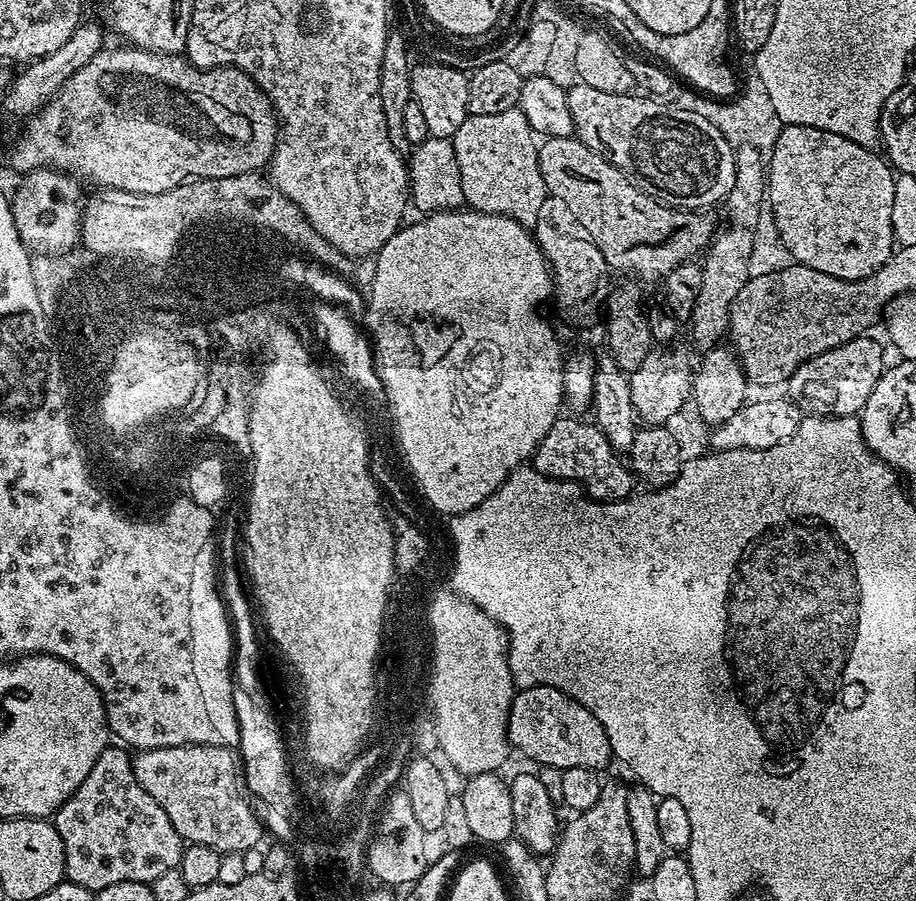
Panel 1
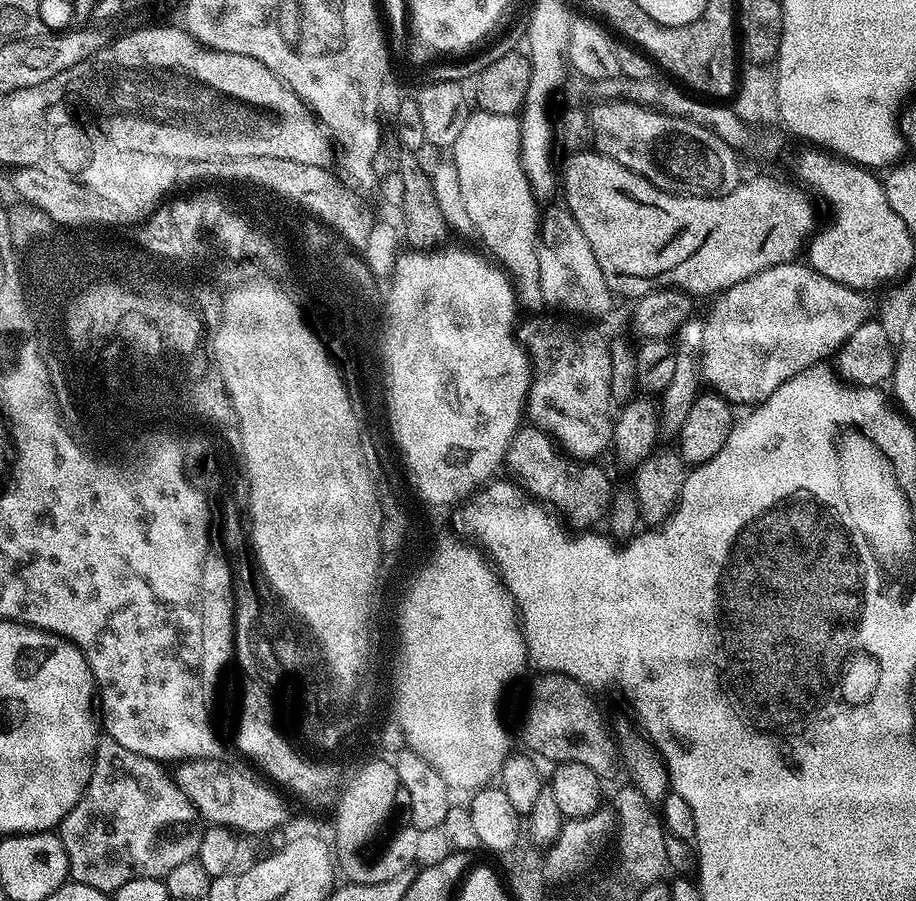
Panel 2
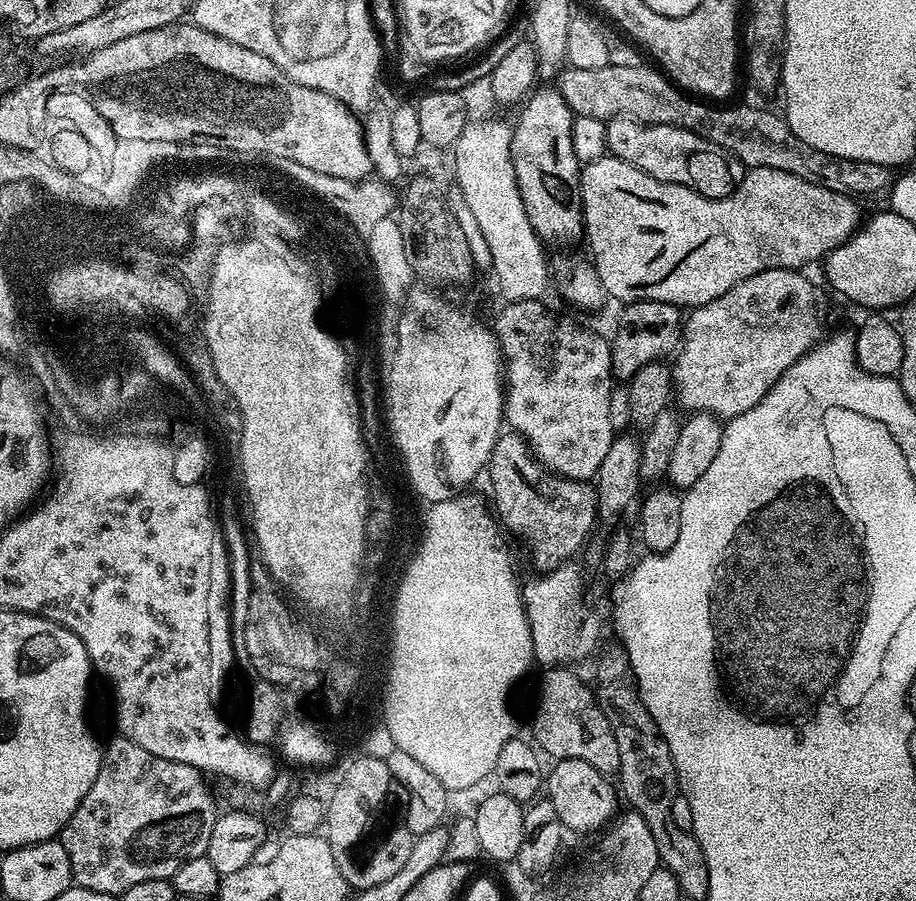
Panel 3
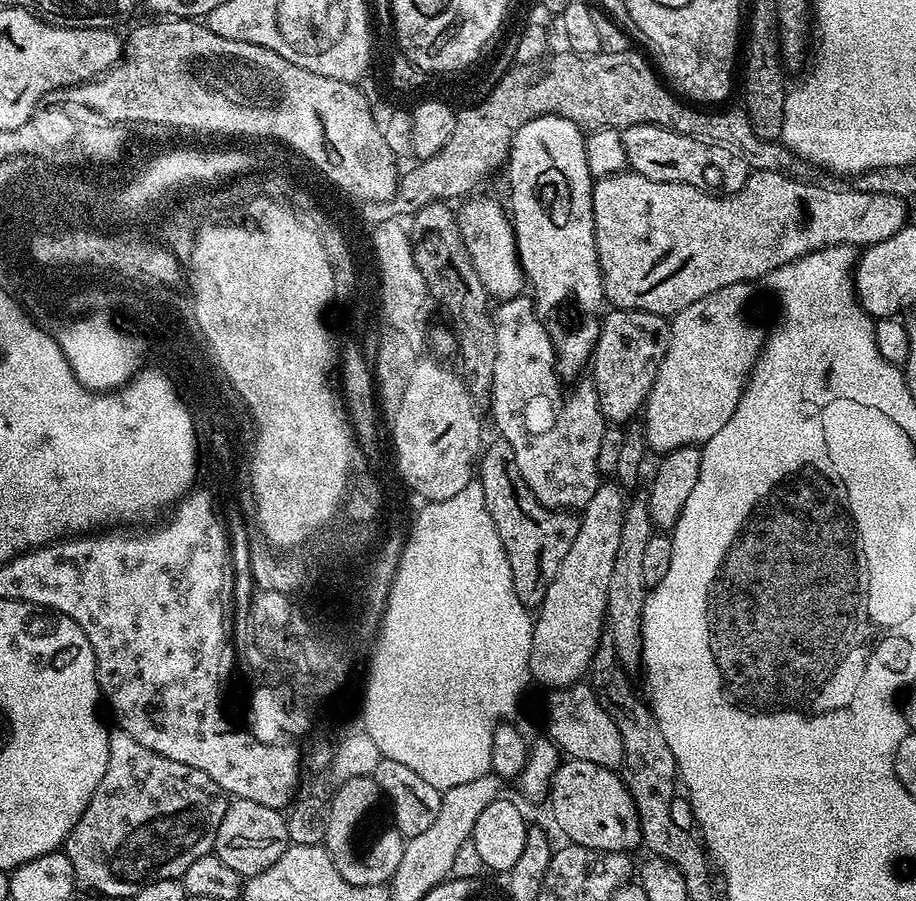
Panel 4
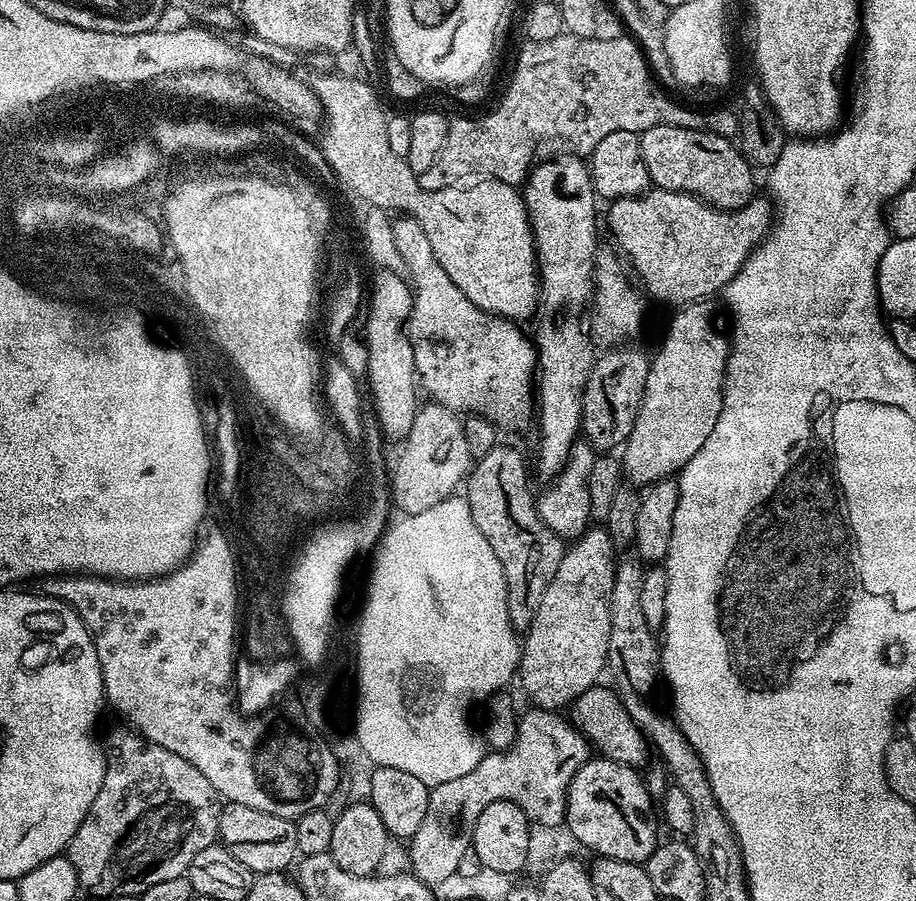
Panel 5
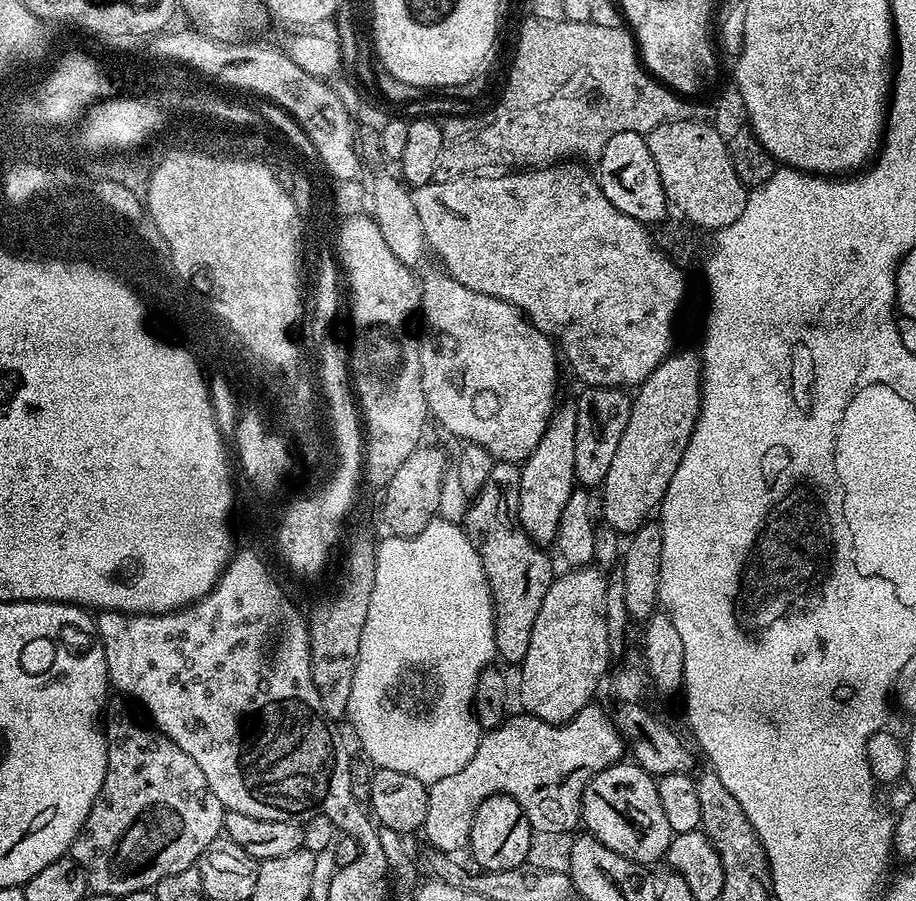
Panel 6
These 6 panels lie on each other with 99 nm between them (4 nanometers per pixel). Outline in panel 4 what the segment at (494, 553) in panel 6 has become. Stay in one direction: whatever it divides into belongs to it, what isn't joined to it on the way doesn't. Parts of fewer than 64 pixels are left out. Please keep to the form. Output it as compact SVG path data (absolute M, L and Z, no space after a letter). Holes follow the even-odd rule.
M496 444L489 448L487 445L479 457L478 483L482 486L490 518L502 538L502 546L510 562L514 594L518 594L526 606L536 606L544 599L550 582L558 574L562 558L566 558L570 551L570 542L574 542L580 522L575 515L561 514L539 504L536 495L524 485L515 463L504 465L500 461L501 445Z

